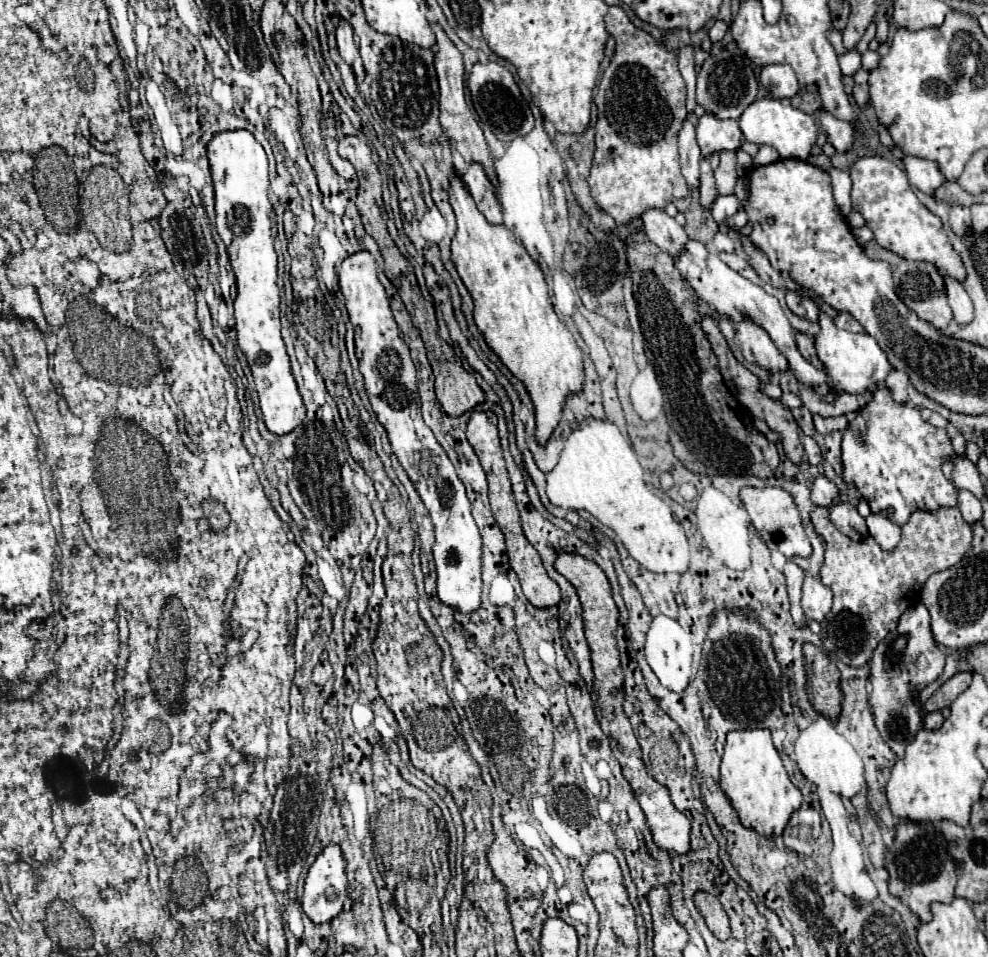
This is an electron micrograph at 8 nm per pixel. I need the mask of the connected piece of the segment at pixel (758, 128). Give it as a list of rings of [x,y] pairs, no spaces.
[[[774,97],[756,99],[740,117],[740,129],[746,137],[746,141],[752,141],[756,145],[770,145],[774,147],[782,159],[802,159],[806,161],[810,155],[812,145],[818,137],[818,127],[810,115],[806,115],[800,109],[794,109],[788,99],[780,101]]]

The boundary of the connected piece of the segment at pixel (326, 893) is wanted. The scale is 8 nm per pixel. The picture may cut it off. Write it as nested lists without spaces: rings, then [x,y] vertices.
[[[338,845],[324,849],[328,855],[318,855],[306,877],[302,909],[314,923],[330,923],[346,901],[344,859]]]

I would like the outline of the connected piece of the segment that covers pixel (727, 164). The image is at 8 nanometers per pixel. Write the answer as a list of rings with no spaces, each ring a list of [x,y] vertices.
[[[732,151],[720,153],[720,165],[714,171],[714,177],[716,177],[716,187],[718,187],[720,195],[734,191],[734,185],[738,181],[738,173],[736,173],[736,155]]]

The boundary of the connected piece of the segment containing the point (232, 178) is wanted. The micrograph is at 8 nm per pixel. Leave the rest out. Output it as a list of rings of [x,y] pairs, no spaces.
[[[224,131],[214,135],[208,143],[208,159],[214,183],[216,229],[226,243],[238,287],[234,301],[238,347],[248,359],[268,431],[286,435],[304,421],[306,407],[292,377],[286,347],[280,337],[276,251],[270,231],[272,205],[268,199],[268,159],[250,131]]]

